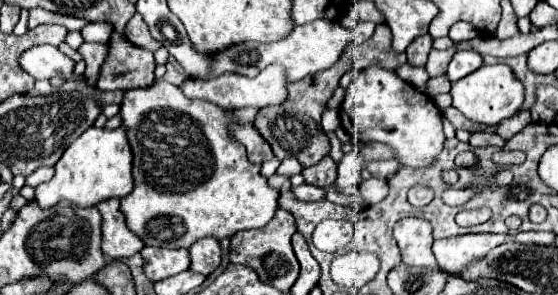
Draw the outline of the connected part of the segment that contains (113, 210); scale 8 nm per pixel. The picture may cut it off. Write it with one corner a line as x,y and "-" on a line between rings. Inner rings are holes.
119,199
101,201
97,205
103,217
103,243
101,249
111,259
123,259
139,253
143,249
143,241
125,225
125,217
119,211

